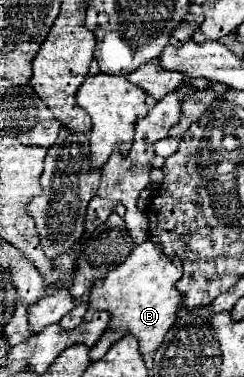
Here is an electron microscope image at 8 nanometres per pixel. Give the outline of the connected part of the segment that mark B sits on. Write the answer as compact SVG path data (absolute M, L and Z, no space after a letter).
M146 240L140 246L134 246L122 264L94 282L88 298L88 312L92 314L98 310L106 310L110 314L108 330L124 328L138 338L142 354L154 352L176 322L176 312L182 304L182 294L176 290L176 282L180 276L180 260L176 256L166 258L158 244Z

